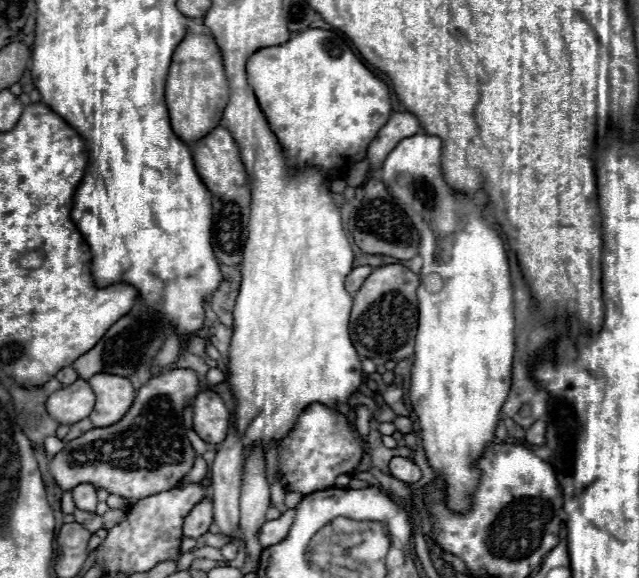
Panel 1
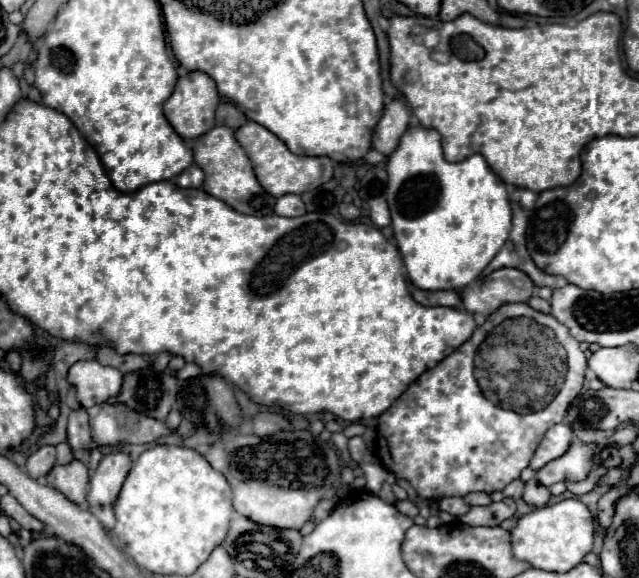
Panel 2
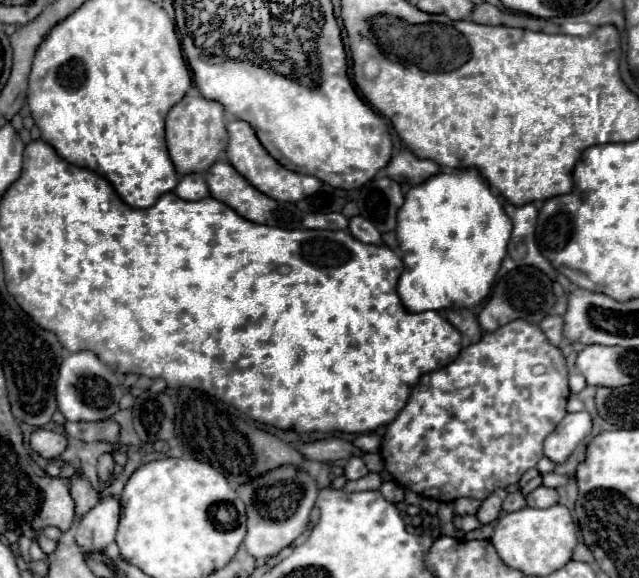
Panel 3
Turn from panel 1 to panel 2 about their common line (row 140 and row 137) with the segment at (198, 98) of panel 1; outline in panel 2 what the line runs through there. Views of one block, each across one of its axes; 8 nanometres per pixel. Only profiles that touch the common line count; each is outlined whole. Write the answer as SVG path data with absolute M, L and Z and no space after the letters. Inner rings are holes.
M188 72L186 76L178 78L176 88L172 92L172 96L164 102L164 114L168 118L168 122L172 124L172 128L186 140L192 140L196 136L202 136L204 132L208 132L216 122L214 122L214 110L218 106L218 90L216 90L216 82L204 74L204 72Z

